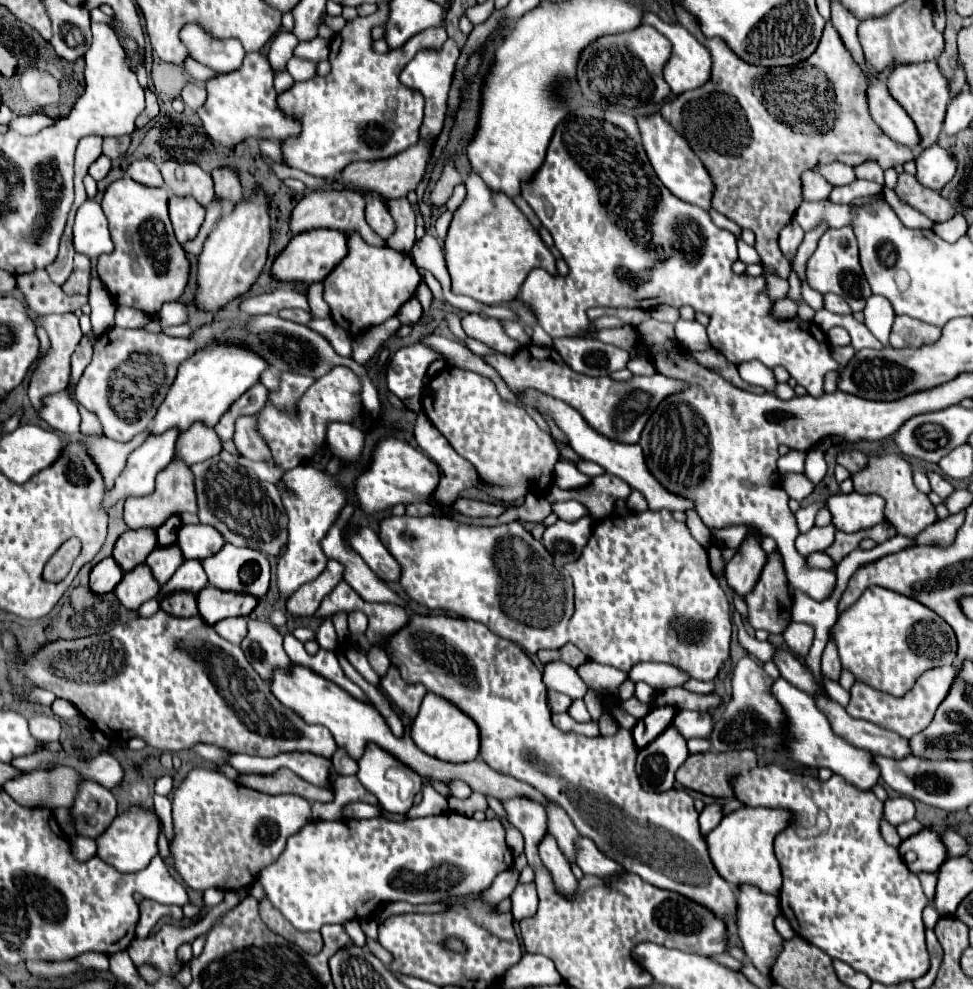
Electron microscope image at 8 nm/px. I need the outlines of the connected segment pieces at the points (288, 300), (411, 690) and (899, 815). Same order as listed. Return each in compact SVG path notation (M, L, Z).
M276 288L270 294L252 296L240 302L242 314L278 314L282 308L302 308L310 312L306 294L288 288Z
M390 666L388 674L380 680L384 692L388 694L388 698L402 708L410 718L414 718L418 714L420 702L426 694L424 686L410 686L406 682L402 682L402 678L398 676L398 670L394 670L394 666Z
M904 796L888 798L884 802L884 820L892 826L898 826L902 822L908 822L914 818L914 802L906 800Z

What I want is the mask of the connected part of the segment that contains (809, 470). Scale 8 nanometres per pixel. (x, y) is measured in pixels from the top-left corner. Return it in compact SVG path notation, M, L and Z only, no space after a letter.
M818 448L808 450L804 474L812 484L818 484L826 476L826 462L824 462L824 452L822 450L818 450Z

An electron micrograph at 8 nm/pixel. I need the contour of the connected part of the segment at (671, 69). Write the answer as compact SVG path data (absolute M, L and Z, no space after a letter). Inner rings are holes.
M644 10L642 20L646 24L652 24L654 28L658 28L672 42L672 56L670 56L670 60L664 66L664 80L668 82L668 86L672 88L674 94L682 94L686 90L694 90L694 88L702 86L710 78L710 66L712 66L710 52L684 26L668 24L668 22L664 22L660 16L656 16L650 10Z

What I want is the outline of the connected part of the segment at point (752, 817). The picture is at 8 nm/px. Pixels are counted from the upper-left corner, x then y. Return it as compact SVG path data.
M742 806L734 810L732 814L724 816L720 824L706 836L710 860L718 874L732 884L732 888L738 888L742 884L758 886L758 890L766 894L778 894L782 886L782 874L778 860L774 856L774 836L786 828L790 820L790 814L786 810L768 810L768 808L750 808Z

